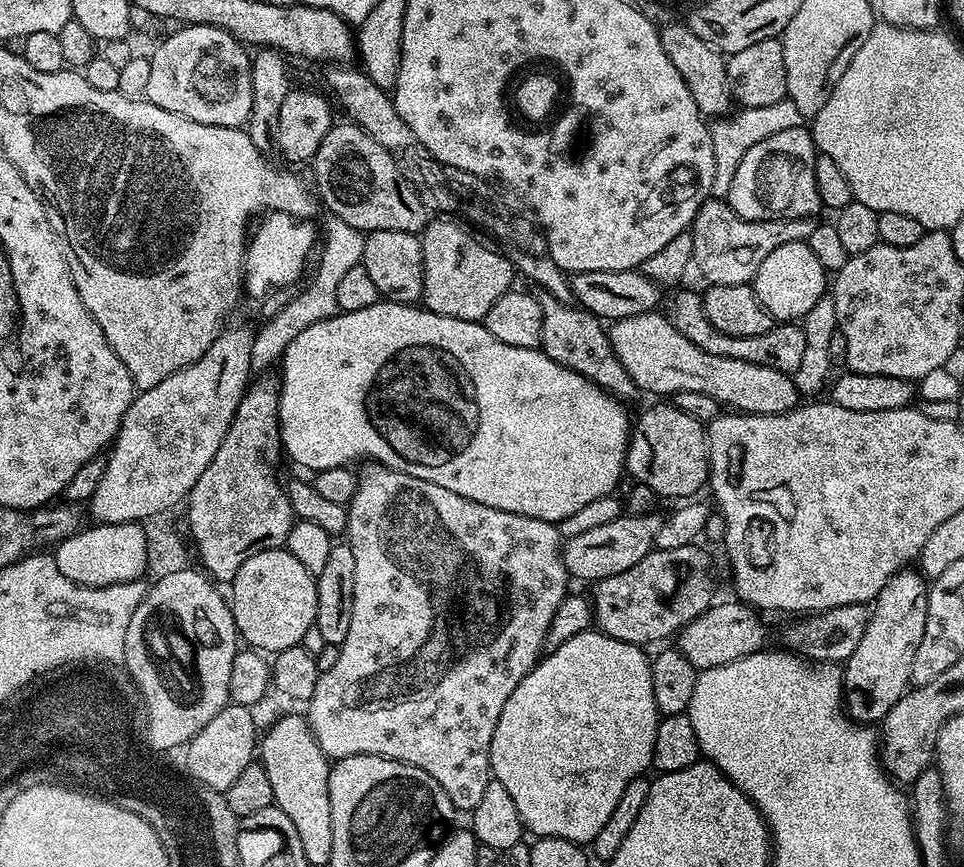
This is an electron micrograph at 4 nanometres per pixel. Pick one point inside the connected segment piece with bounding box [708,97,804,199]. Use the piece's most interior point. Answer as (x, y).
(731, 136)

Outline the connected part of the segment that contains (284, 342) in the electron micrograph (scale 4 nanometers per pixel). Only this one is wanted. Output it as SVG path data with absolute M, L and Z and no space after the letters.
M329 215L328 221L322 224L322 243L319 245L320 265L308 284L308 289L301 296L296 296L269 324L264 324L254 332L254 346L252 347L252 371L264 374L269 371L272 363L283 357L286 346L306 330L306 326L314 326L314 322L322 322L326 318L337 315L338 312L338 285L340 280L364 258L365 233L359 232L354 226L342 222L342 218Z

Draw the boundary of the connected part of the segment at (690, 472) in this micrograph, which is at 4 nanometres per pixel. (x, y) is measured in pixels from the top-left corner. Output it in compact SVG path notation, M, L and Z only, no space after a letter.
M656 402L640 417L635 417L628 437L626 472L637 484L644 484L657 497L692 498L708 479L708 434L698 418L690 418L671 402Z

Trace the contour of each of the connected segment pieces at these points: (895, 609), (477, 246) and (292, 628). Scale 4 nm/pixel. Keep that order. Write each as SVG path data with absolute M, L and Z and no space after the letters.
M909 566L882 586L870 608L866 634L854 654L842 668L844 707L857 721L869 726L890 714L890 706L898 702L910 687L914 654L926 630L929 581L915 567Z
M432 218L424 225L424 231L420 236L422 246L422 258L424 259L424 295L423 307L439 316L449 316L459 320L483 321L486 310L502 298L513 287L514 264L511 259L507 260L500 252L487 248L475 231L469 230L463 223L455 224L452 218Z
M287 547L262 550L246 558L246 562L238 566L238 574L234 574L230 588L232 617L239 639L261 653L275 654L301 643L306 630L310 630L316 623L316 576L308 572L306 566L302 566L302 562L298 562L298 558L288 552Z

